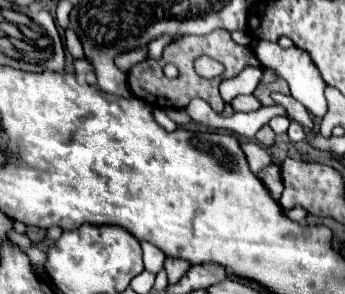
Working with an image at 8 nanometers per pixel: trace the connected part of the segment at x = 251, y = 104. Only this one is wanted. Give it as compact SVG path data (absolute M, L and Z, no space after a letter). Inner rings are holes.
M249 94L249 96L237 96L231 100L231 108L235 112L253 112L253 110L259 110L261 108L261 102Z

